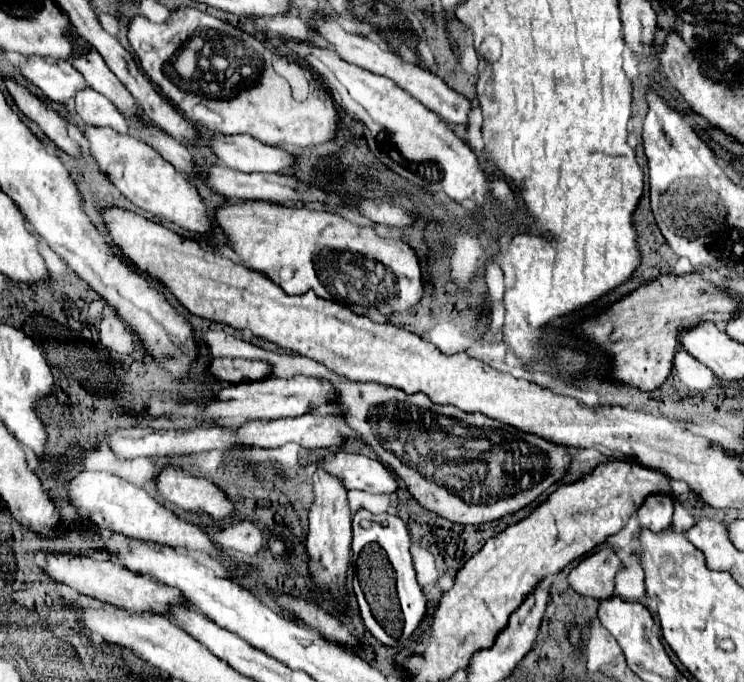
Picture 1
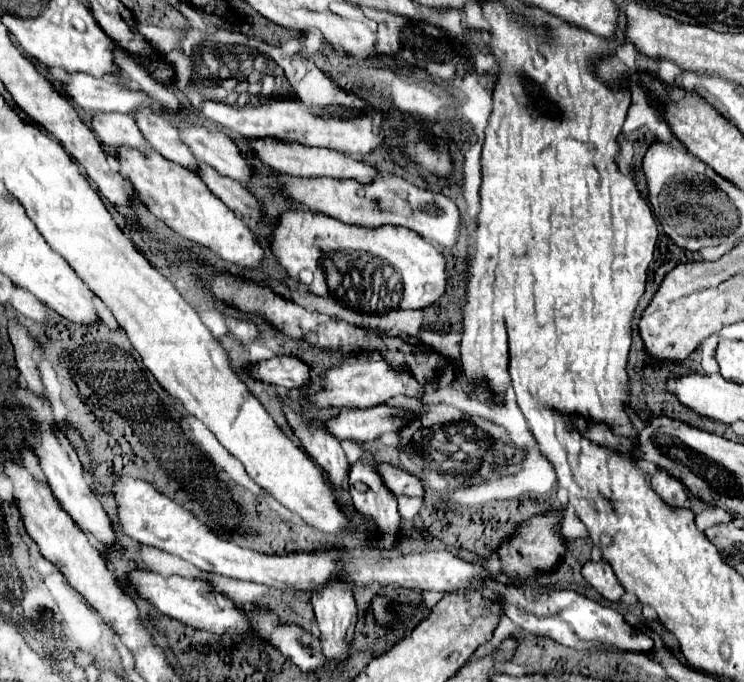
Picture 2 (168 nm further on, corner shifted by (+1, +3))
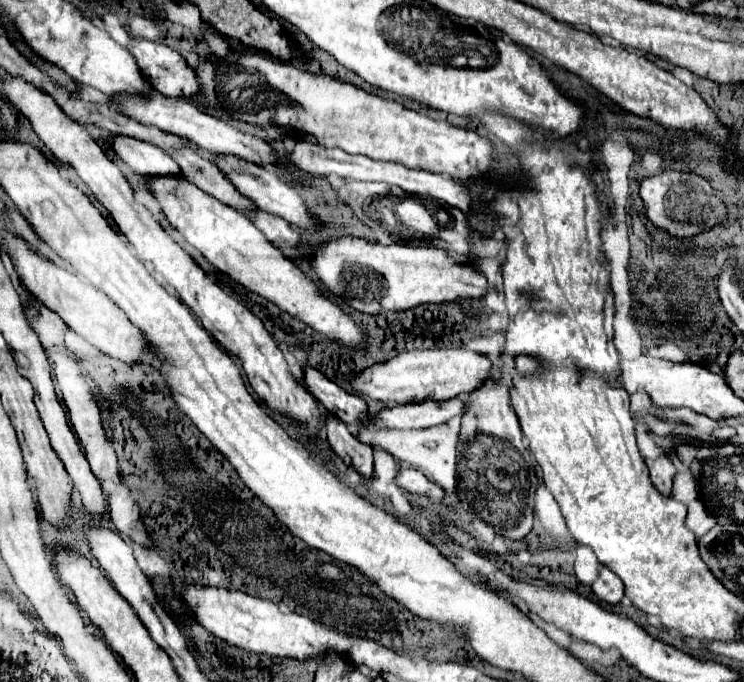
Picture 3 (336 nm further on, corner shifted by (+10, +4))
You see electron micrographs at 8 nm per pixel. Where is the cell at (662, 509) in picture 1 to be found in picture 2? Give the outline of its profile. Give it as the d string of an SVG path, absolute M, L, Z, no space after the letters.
M659 468L651 476L651 486L665 502L669 502L669 506L683 506L687 502L687 488L685 488L685 484L679 478L671 476L667 470Z

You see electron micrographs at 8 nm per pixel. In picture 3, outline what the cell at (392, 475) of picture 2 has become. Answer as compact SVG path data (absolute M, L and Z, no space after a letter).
M400 469L394 477L394 483L398 487L402 487L408 493L416 493L416 495L424 495L432 501L442 501L444 499L444 489L434 485L432 481L428 481L420 471L416 469Z

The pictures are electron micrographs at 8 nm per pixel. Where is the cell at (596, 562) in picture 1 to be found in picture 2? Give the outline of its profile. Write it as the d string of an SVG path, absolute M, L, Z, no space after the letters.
M601 560L601 562L587 562L583 566L583 576L609 602L619 602L621 596L625 594L625 590L619 584L613 568L605 560Z

